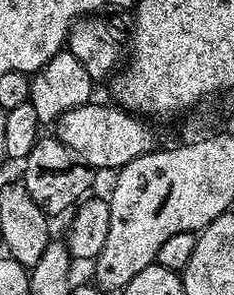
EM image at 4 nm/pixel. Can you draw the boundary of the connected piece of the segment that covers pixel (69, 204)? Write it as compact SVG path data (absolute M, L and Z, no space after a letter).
M51 134L40 135L33 150L29 150L26 160L22 161L21 168L21 183L27 187L29 194L33 194L33 202L37 202L37 206L41 206L41 210L51 218L62 212L70 213L92 191L90 188L94 186L97 176L96 169L89 167L81 154L69 150L69 146Z

